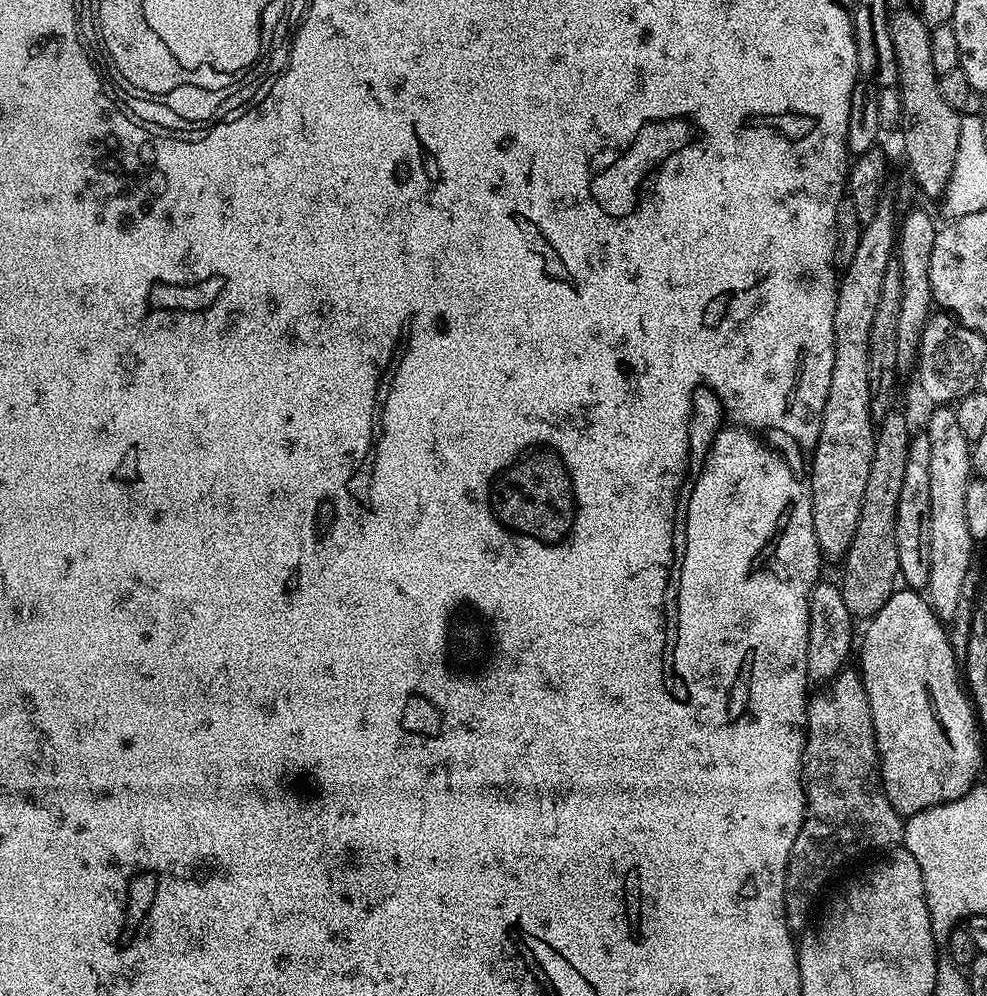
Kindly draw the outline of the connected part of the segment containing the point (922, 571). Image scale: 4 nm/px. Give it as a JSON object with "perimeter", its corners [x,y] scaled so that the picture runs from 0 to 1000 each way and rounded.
{"perimeter":[[[925,437],[921,444],[918,476],[909,512],[909,550],[911,581],[924,592],[936,592],[942,580],[942,440]]]}

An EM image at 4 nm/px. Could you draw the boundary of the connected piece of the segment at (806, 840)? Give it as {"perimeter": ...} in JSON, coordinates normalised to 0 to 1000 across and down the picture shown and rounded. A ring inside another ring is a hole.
{"perimeter":[[[856,673],[836,691],[839,692],[828,699],[826,696],[819,705],[819,733],[815,745],[815,824],[809,833],[809,841],[804,841],[794,883],[794,919],[798,921],[798,931],[803,934],[814,933],[820,927],[823,903],[838,890],[839,883],[854,867],[878,855],[895,856],[907,852],[916,841],[916,823],[902,809],[892,789],[892,758],[888,752],[886,725],[875,682],[870,674]]]}

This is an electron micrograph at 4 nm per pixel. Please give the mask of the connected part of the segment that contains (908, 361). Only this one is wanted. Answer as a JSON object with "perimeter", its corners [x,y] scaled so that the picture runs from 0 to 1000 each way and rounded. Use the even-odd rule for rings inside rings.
{"perimeter":[[[928,209],[917,217],[915,214],[910,225],[906,260],[911,263],[914,275],[914,307],[910,315],[910,363],[908,364],[909,370],[912,371],[923,370],[927,366],[932,336],[946,309],[942,287],[942,255],[946,255],[946,239],[949,232],[950,225],[944,222],[943,215],[936,209]]]}

